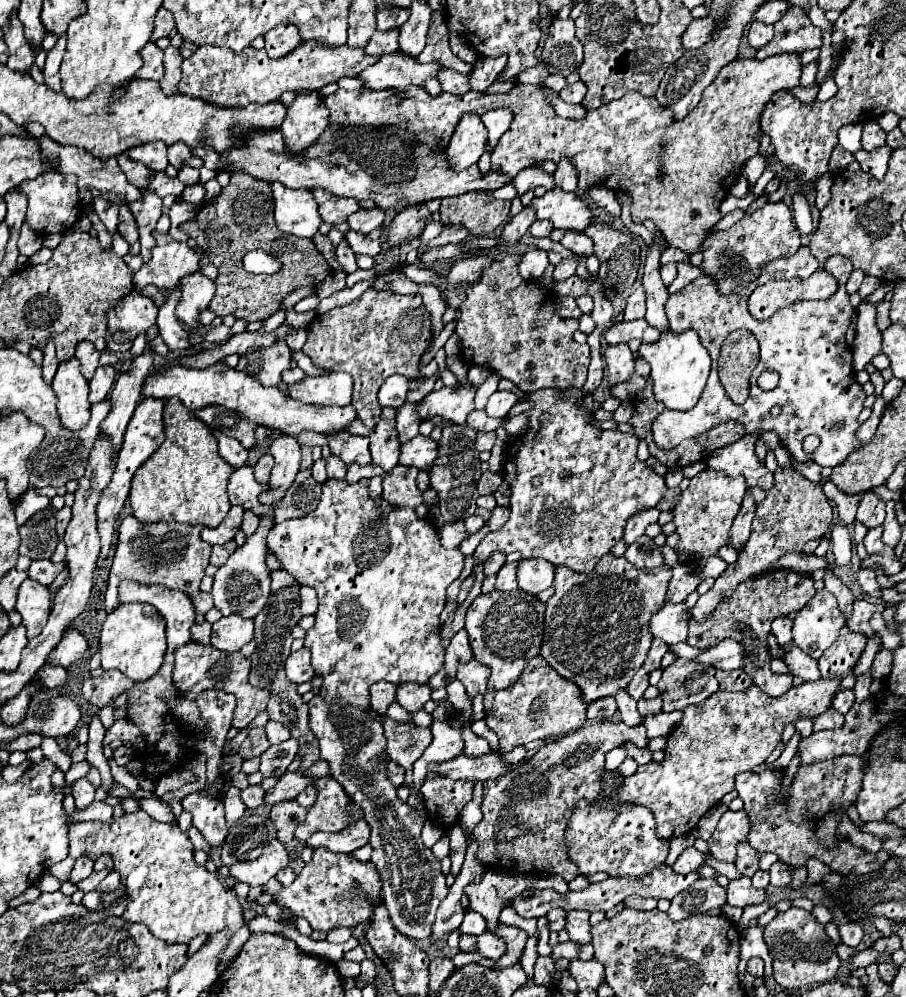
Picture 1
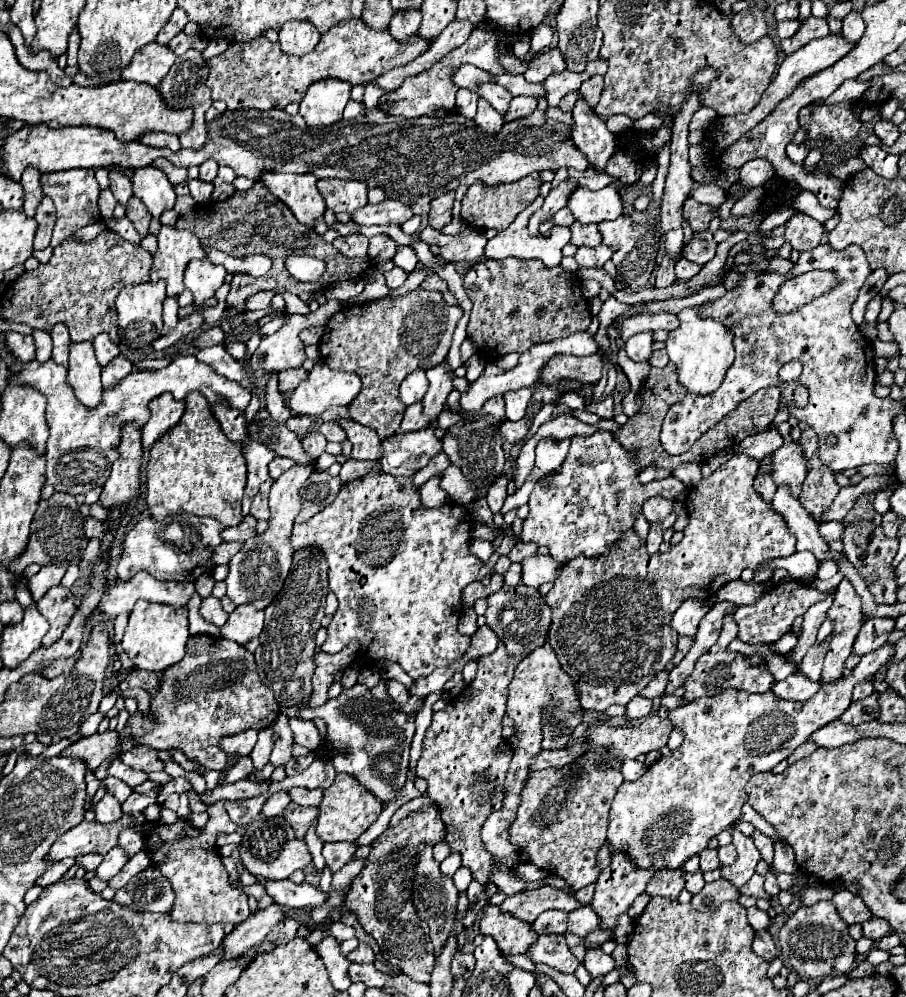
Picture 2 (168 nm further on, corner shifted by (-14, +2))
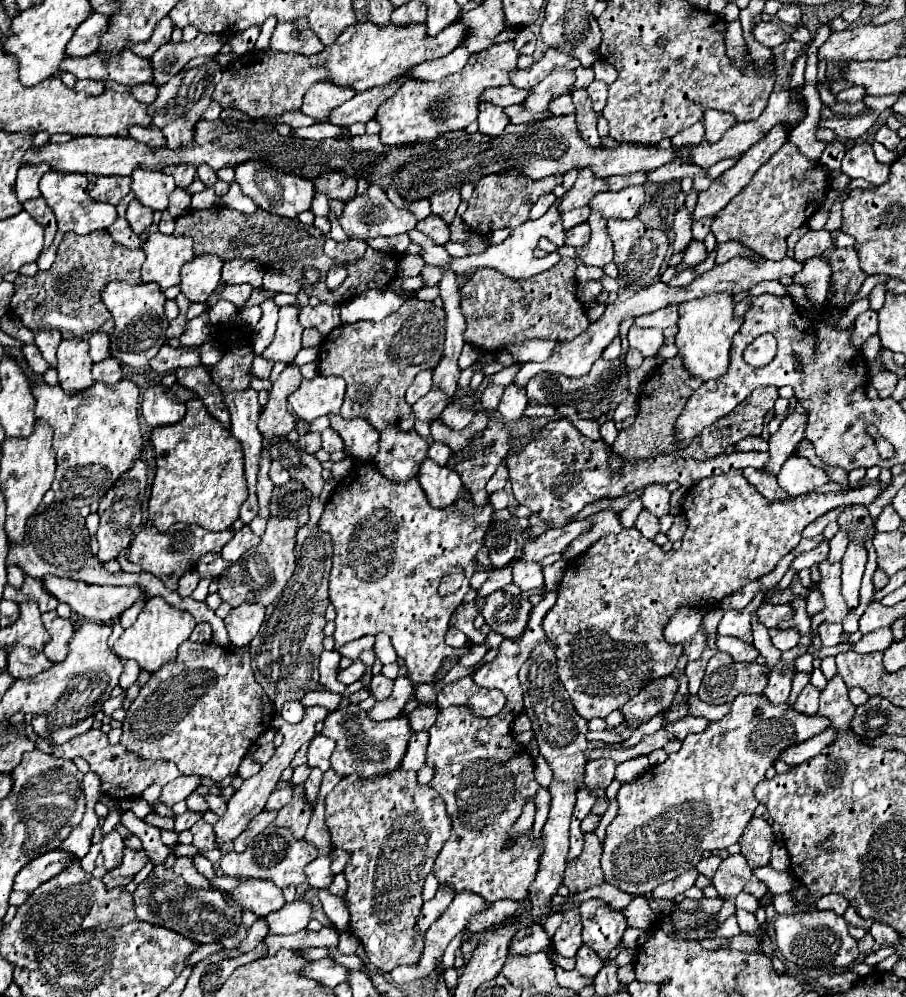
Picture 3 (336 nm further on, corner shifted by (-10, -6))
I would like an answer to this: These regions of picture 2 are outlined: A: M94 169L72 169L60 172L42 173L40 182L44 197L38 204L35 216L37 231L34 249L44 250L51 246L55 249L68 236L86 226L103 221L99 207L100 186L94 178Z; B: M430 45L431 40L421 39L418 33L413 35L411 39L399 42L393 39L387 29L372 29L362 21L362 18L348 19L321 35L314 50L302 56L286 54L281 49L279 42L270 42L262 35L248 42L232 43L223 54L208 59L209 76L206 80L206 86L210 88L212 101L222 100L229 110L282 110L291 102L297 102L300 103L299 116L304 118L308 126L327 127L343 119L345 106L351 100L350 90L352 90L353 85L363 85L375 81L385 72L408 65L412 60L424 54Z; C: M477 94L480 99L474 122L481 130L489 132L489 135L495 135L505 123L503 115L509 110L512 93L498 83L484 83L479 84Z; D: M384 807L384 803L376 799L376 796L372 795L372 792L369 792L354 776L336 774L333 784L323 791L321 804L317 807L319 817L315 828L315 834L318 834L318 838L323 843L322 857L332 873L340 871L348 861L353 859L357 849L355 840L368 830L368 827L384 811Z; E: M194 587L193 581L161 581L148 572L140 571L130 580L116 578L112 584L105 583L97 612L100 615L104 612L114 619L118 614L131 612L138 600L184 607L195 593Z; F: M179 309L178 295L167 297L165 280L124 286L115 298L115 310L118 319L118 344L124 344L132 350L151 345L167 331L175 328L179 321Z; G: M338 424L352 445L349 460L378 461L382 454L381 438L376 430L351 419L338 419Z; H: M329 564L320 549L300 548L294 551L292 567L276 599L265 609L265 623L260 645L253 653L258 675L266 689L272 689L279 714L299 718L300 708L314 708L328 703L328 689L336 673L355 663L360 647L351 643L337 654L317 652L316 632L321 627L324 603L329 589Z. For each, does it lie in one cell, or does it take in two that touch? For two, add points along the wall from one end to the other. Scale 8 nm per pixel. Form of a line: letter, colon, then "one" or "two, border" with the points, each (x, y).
A: two, border (45, 194), (52, 201), (56, 215), (50, 237), (50, 245)
B: two, border (353, 84), (339, 77), (323, 80), (317, 79), (306, 89), (299, 102)
C: two, border (480, 97), (483, 97), (502, 115)
D: two, border (323, 843), (325, 841), (351, 841), (354, 843)
E: one
F: two, border (167, 297), (162, 302), (161, 331), (163, 333)
G: one
H: two, border (317, 652), (314, 655), (315, 669), (311, 677), (312, 689), (308, 696), (308, 706)

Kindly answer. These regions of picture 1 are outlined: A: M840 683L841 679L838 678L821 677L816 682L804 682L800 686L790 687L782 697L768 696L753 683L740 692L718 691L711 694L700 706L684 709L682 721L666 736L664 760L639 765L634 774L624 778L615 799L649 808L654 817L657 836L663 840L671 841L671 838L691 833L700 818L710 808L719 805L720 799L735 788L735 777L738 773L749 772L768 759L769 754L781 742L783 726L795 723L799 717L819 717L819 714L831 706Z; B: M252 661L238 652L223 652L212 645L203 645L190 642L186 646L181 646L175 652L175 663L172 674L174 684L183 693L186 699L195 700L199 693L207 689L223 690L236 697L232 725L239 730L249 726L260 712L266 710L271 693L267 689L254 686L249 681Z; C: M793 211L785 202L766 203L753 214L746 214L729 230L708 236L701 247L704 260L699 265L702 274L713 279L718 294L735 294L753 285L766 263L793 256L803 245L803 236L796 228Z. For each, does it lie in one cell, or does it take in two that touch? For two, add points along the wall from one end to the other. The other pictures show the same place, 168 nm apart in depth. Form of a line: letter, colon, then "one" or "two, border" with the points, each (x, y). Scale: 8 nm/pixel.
A: one
B: one
C: one

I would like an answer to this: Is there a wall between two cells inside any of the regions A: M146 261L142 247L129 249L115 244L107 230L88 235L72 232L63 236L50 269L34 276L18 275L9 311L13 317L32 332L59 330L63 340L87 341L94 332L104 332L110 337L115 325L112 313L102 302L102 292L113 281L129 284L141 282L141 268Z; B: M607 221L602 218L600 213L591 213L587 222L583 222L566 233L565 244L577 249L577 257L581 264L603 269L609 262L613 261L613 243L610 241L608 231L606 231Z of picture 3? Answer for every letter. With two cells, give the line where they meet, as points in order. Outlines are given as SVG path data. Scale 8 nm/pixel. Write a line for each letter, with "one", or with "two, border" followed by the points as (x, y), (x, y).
A: one
B: two, border (587, 221), (590, 228), (589, 240), (582, 247), (576, 248)

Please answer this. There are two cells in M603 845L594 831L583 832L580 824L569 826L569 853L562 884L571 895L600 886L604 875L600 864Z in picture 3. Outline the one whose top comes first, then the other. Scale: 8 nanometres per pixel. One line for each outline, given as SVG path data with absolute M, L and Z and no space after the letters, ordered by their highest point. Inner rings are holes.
M572 822L569 826L569 853L567 861L578 857L583 848L583 830L580 830L580 824Z
M594 831L583 832L582 852L574 860L566 861L562 884L571 895L600 886L604 875L600 864L603 845Z

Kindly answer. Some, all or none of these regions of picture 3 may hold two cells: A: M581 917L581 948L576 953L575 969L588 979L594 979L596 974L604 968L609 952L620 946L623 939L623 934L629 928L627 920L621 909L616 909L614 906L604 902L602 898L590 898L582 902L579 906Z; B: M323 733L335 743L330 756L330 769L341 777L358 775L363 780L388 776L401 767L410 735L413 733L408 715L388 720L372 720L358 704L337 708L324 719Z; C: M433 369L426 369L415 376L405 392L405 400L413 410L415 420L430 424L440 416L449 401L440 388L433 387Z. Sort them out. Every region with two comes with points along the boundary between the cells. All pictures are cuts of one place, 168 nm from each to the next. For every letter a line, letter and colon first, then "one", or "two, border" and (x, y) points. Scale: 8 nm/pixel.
A: two, border (582, 944), (588, 945), (605, 961)
B: one
C: two, border (432, 386), (421, 397), (410, 406)

